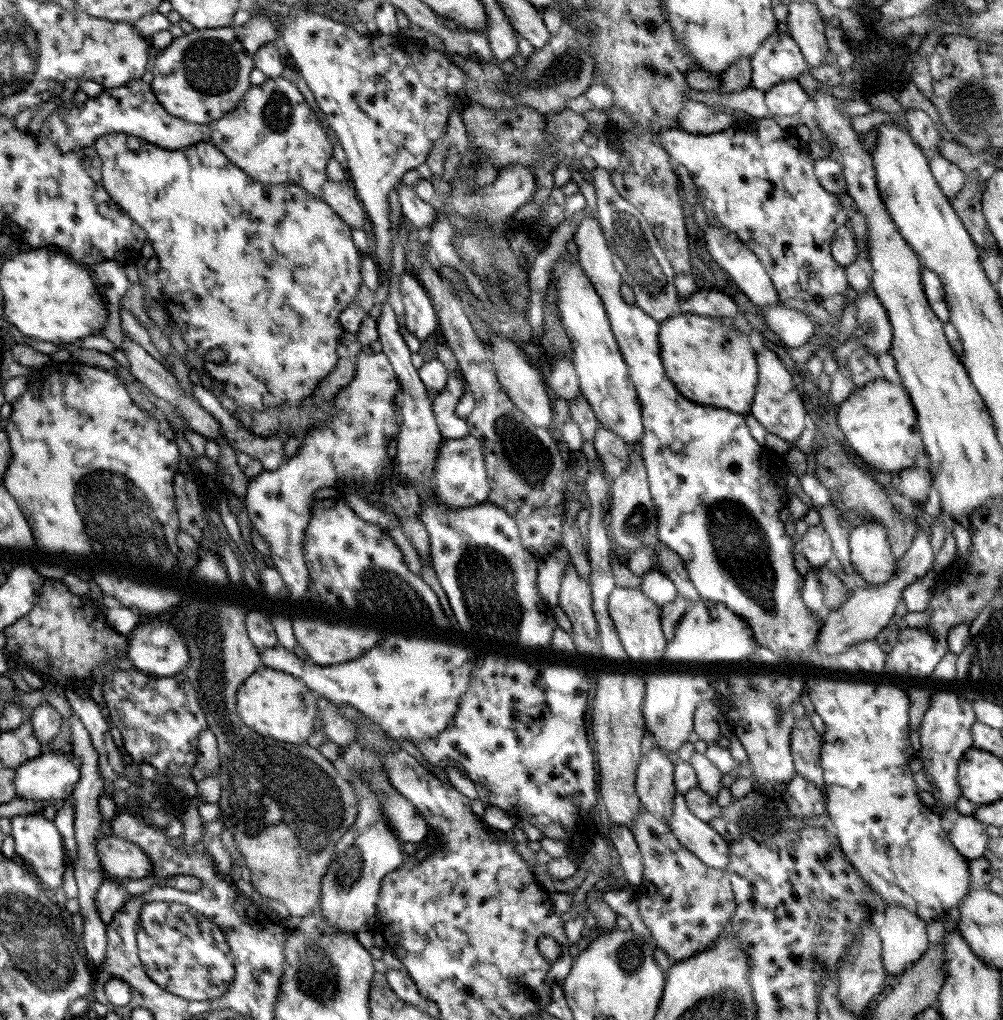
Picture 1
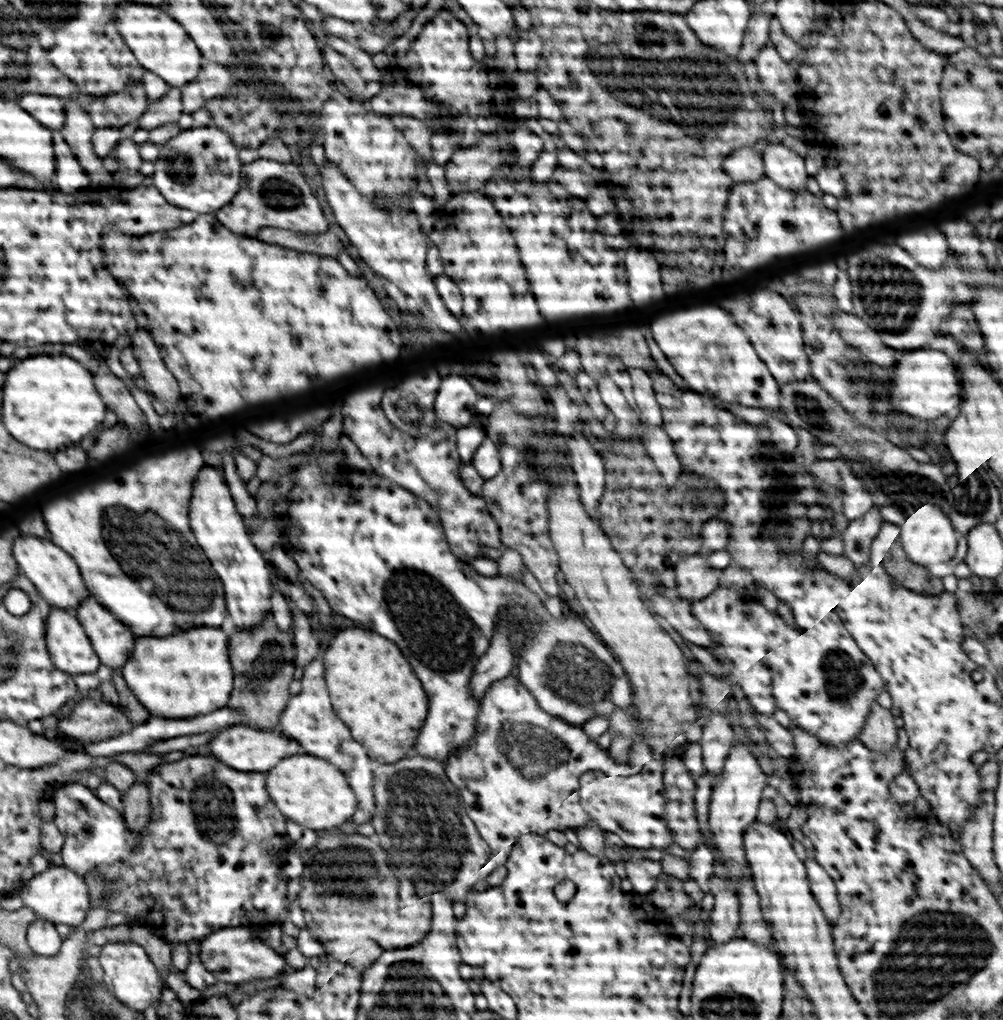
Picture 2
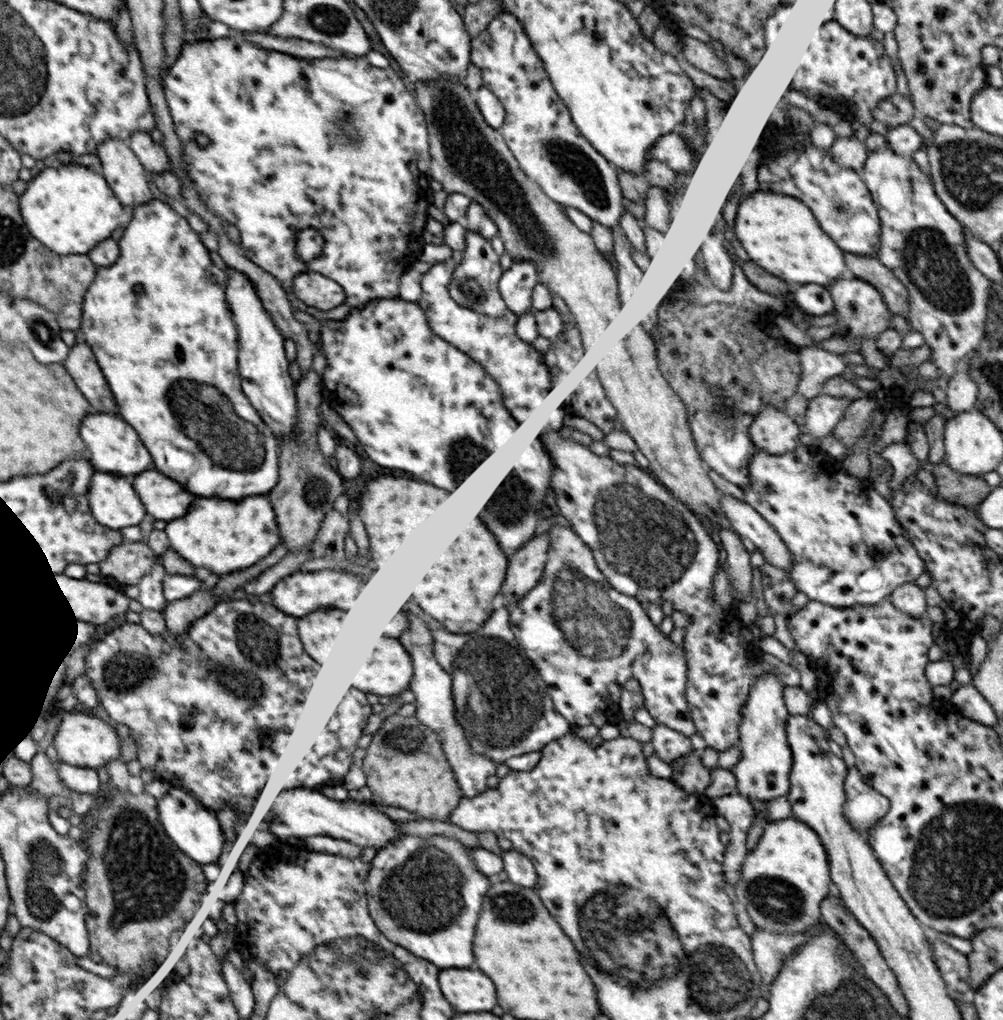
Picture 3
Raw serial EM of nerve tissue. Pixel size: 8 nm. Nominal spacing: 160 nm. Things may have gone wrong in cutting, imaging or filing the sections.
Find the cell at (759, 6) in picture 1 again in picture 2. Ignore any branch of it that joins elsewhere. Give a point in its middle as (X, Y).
(721, 22)

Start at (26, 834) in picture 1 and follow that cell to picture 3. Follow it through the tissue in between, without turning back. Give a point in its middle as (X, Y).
(193, 829)

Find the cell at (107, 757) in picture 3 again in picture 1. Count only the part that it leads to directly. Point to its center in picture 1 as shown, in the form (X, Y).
(55, 776)

